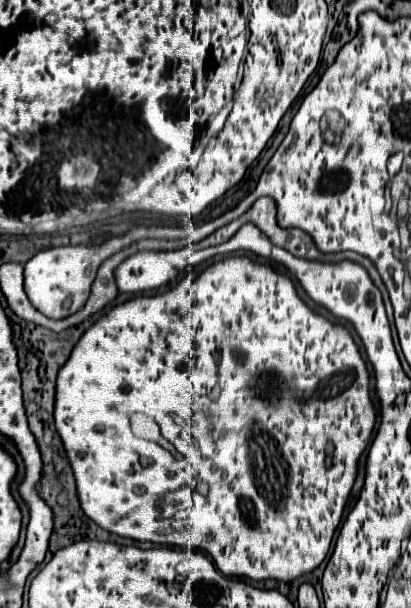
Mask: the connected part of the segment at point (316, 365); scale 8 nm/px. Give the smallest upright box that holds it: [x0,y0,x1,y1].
[54,257,376,583]

